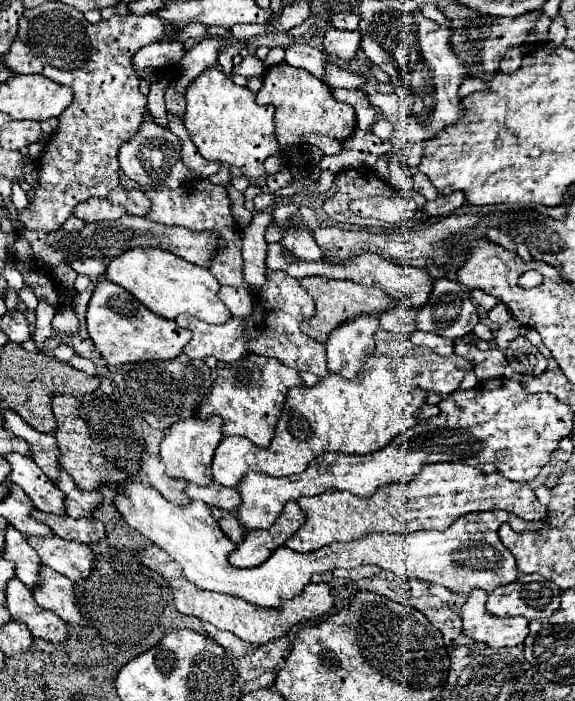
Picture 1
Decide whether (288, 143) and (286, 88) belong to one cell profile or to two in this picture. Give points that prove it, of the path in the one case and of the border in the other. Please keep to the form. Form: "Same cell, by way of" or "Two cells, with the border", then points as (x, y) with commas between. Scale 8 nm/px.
Same cell, by way of (284, 116)

